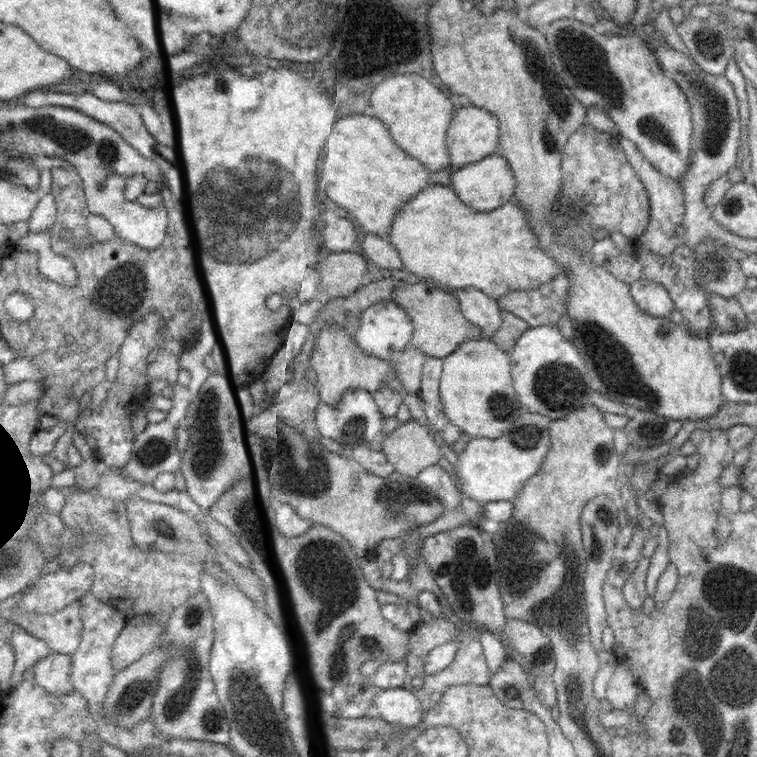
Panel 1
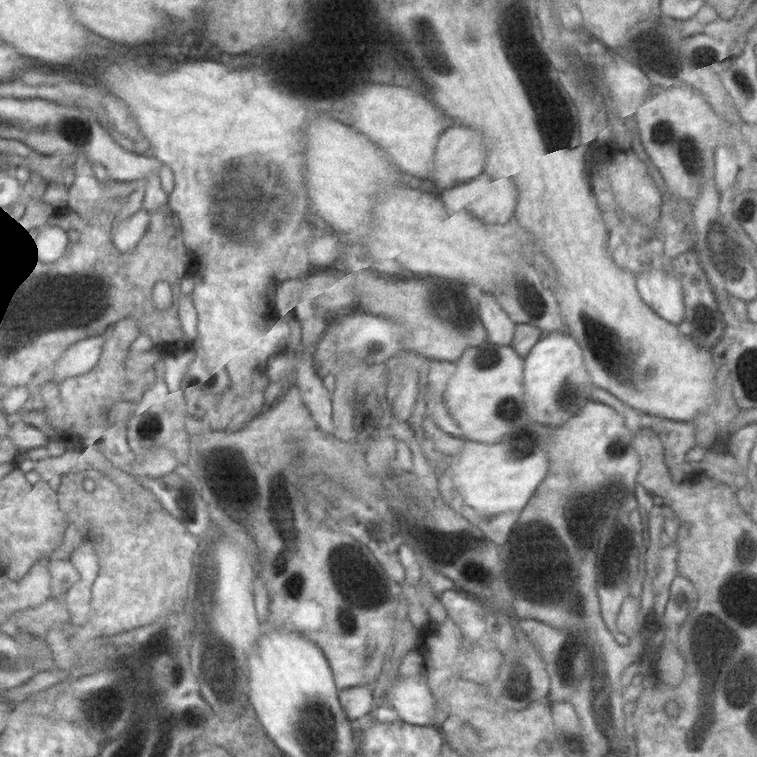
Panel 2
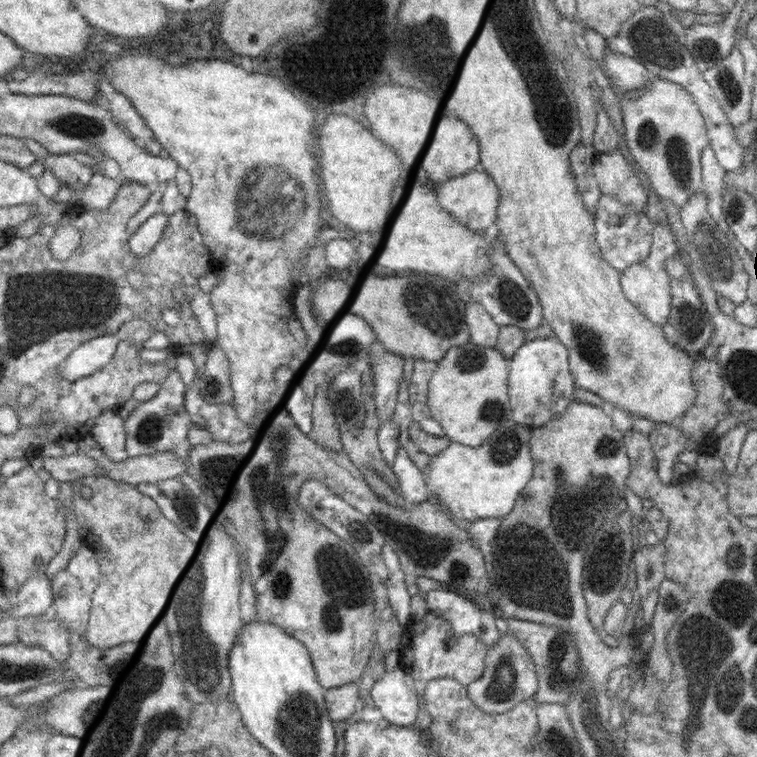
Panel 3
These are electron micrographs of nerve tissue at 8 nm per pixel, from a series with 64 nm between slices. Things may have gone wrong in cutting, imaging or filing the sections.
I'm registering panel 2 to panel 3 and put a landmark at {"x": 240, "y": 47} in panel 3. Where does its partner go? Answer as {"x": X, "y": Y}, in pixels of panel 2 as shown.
{"x": 222, "y": 45}

